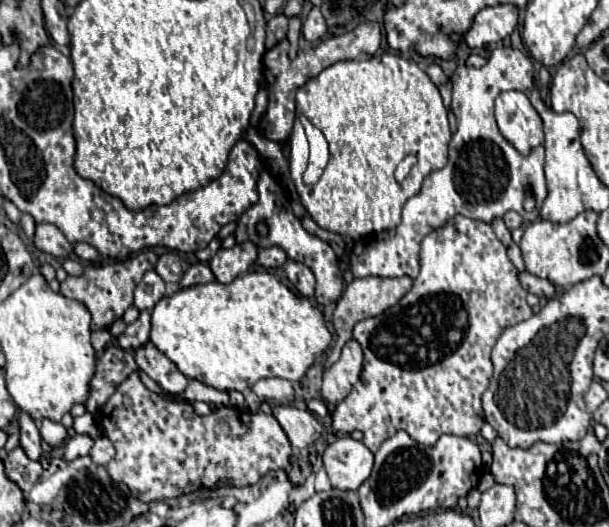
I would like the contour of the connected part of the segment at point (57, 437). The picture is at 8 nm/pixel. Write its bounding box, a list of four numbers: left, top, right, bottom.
[39,419,67,447]

